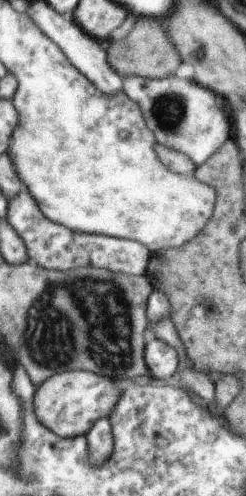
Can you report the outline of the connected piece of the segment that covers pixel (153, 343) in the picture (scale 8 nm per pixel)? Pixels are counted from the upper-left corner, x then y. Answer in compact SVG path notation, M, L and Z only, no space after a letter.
M148 338L145 358L150 377L153 380L167 381L178 373L178 353L163 341Z

